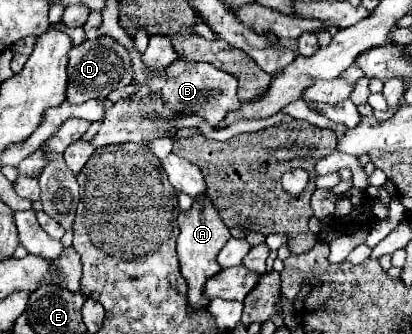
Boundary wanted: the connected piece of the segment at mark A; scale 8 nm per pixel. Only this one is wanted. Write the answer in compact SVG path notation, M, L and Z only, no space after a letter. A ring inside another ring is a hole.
M208 203L208 207L204 207L204 211L200 211L196 205L192 205L190 211L180 213L178 217L178 225L180 225L180 237L178 237L178 259L180 259L180 271L182 277L188 283L188 305L194 311L202 311L208 309L210 299L204 295L204 283L214 277L216 273L222 271L222 267L216 261L216 255L222 251L222 247L228 243L230 239L230 231L228 227L222 223L222 219L218 217L218 211L212 203Z

